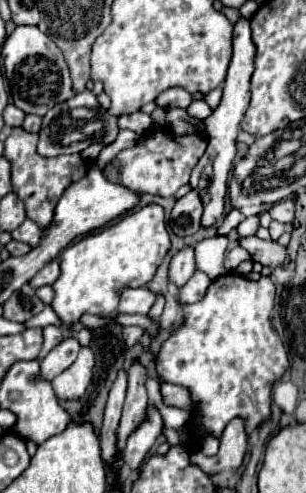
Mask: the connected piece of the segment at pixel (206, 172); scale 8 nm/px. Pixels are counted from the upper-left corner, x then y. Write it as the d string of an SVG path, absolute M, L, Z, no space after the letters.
M240 17L238 23L234 25L234 31L232 31L232 57L230 57L226 79L224 79L224 93L222 93L220 105L202 121L208 149L200 157L200 161L196 163L196 167L192 169L192 175L190 175L190 187L194 191L198 191L200 201L204 205L204 215L202 215L204 227L214 225L218 219L224 217L228 173L232 169L232 161L236 155L236 137L242 131L240 121L242 121L242 117L248 109L248 103L250 103L250 77L254 71L254 55L256 55L256 45L252 43L250 21Z

